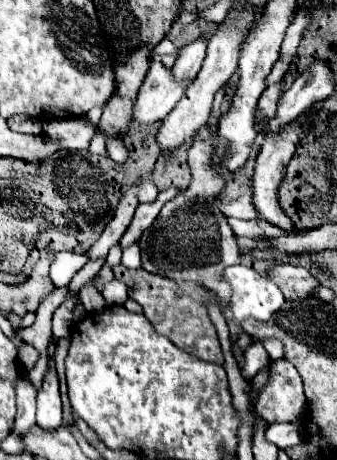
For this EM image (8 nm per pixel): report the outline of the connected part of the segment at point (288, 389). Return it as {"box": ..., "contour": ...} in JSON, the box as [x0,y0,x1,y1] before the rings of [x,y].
{"box":[255,359,307,423],"contour":[[[279,359],[271,365],[269,383],[259,393],[255,409],[267,423],[299,423],[303,419],[307,411],[303,383],[287,359]]]}

